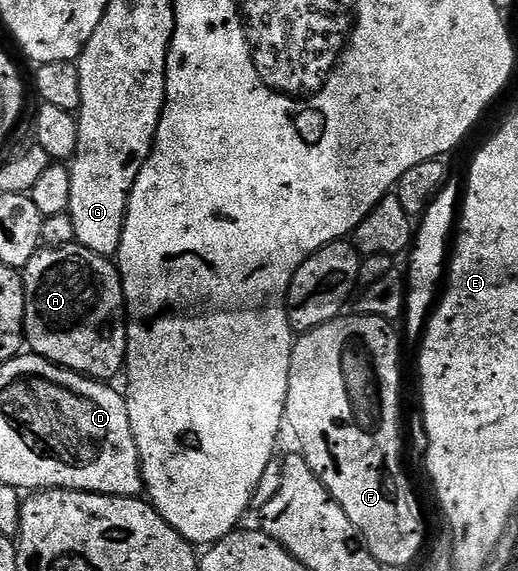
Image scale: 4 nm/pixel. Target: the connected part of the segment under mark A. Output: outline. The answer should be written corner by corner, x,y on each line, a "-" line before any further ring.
77,243
59,249
42,247
27,263
22,282
26,288
24,341
29,352
74,373
93,377
95,381
109,382
114,379
110,377
123,372
126,363
126,306
122,279
113,260
88,251

